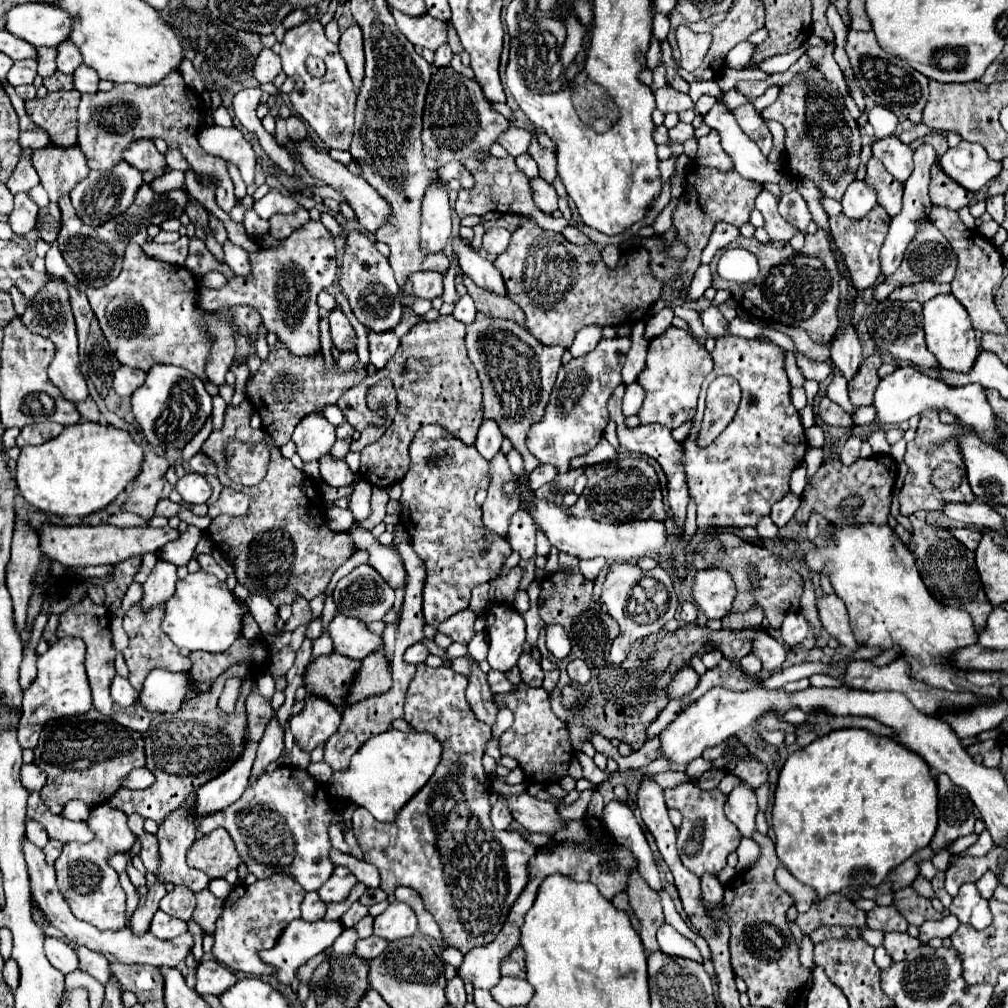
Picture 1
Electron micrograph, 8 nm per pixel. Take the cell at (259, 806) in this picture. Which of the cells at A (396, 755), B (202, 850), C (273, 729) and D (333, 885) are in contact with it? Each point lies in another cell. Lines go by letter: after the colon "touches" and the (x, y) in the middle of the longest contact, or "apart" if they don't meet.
A: touches (335, 795)
B: touches (229, 836)
C: touches (257, 777)
D: touches (327, 879)

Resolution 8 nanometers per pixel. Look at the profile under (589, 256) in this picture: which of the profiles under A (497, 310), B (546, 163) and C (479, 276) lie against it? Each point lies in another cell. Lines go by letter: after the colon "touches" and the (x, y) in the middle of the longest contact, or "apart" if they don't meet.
A: touches (517, 306)
B: apart
C: touches (501, 276)

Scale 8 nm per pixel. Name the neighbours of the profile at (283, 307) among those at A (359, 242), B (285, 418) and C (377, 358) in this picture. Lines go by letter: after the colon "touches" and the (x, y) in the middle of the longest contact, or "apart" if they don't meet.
A: touches (338, 268)
B: touches (297, 355)
C: apart

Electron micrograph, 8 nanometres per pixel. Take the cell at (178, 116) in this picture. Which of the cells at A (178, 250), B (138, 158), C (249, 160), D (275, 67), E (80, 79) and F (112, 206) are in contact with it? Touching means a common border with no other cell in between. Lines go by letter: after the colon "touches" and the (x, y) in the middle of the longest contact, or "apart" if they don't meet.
A: apart
B: touches (132, 142)
C: touches (208, 152)
D: apart
E: touches (89, 93)
F: touches (108, 170)

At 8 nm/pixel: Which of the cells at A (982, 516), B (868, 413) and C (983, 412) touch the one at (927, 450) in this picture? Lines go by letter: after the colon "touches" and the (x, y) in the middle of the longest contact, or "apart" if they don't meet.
A: touches (958, 502)
B: apart
C: touches (929, 409)

